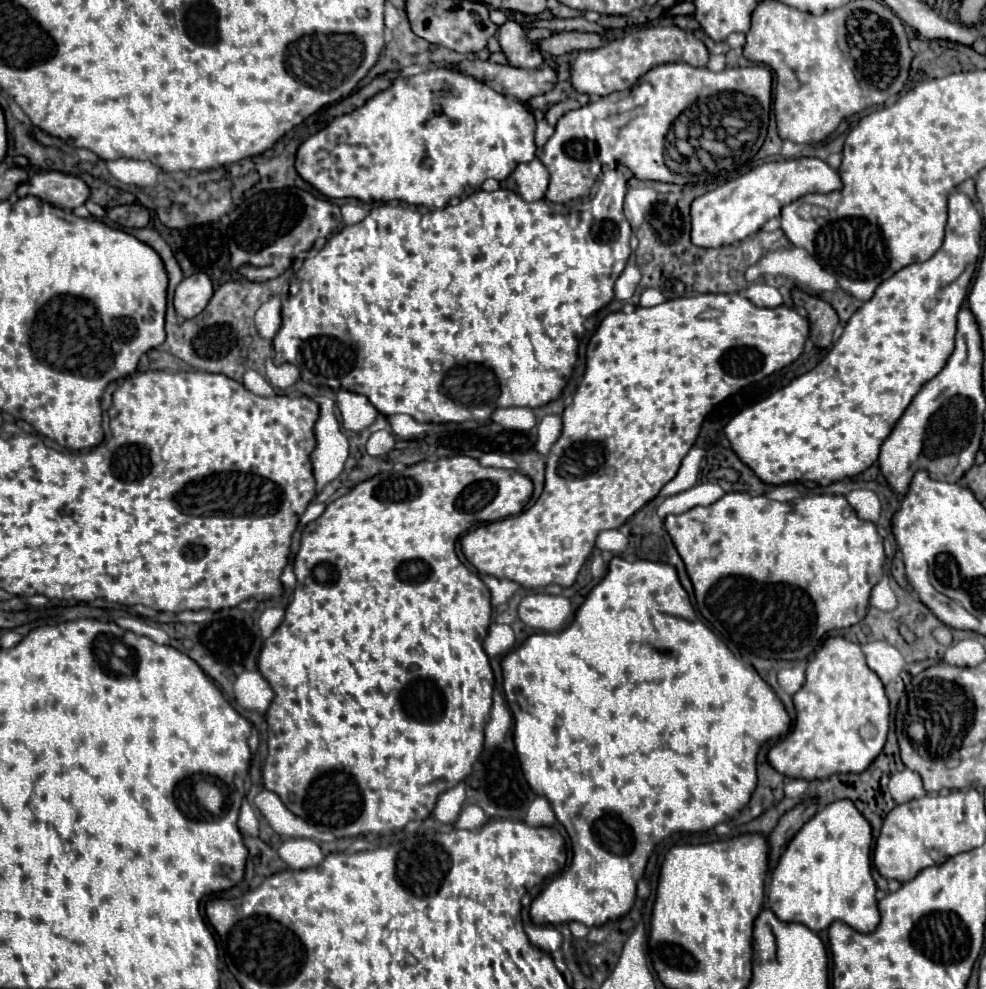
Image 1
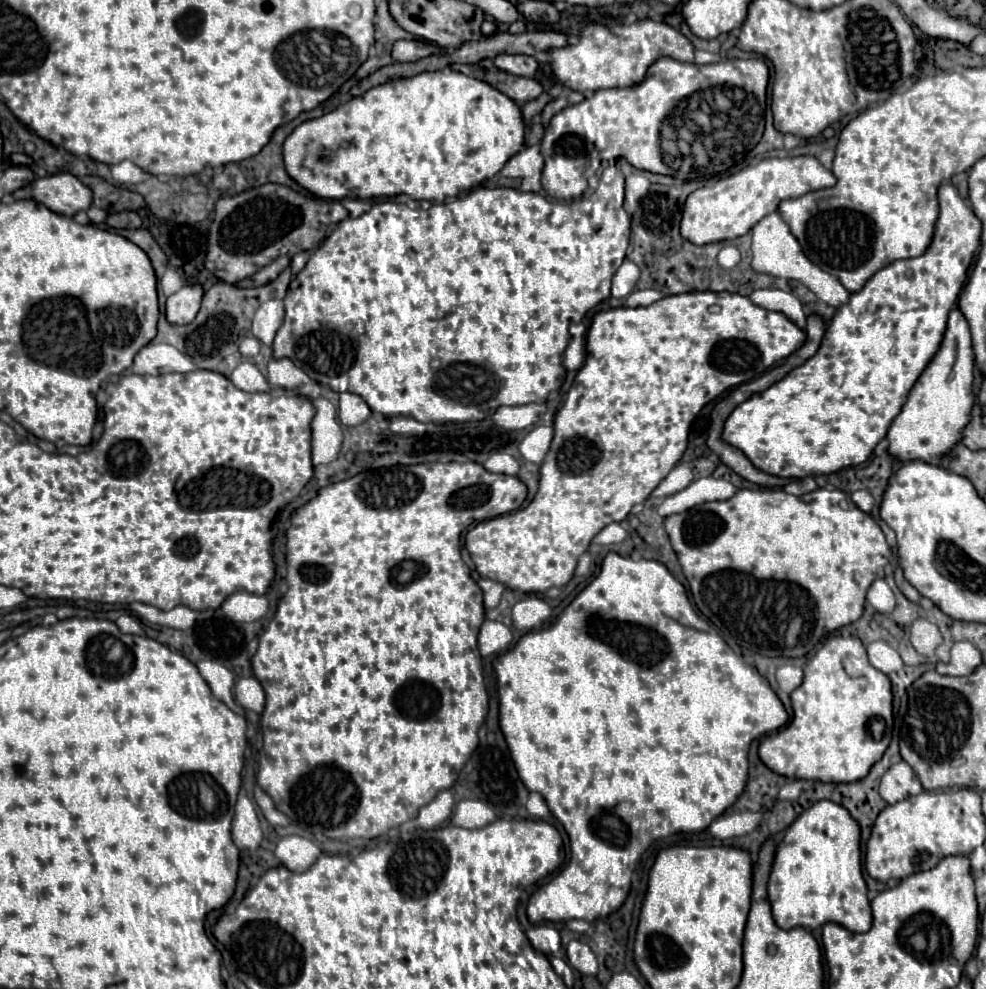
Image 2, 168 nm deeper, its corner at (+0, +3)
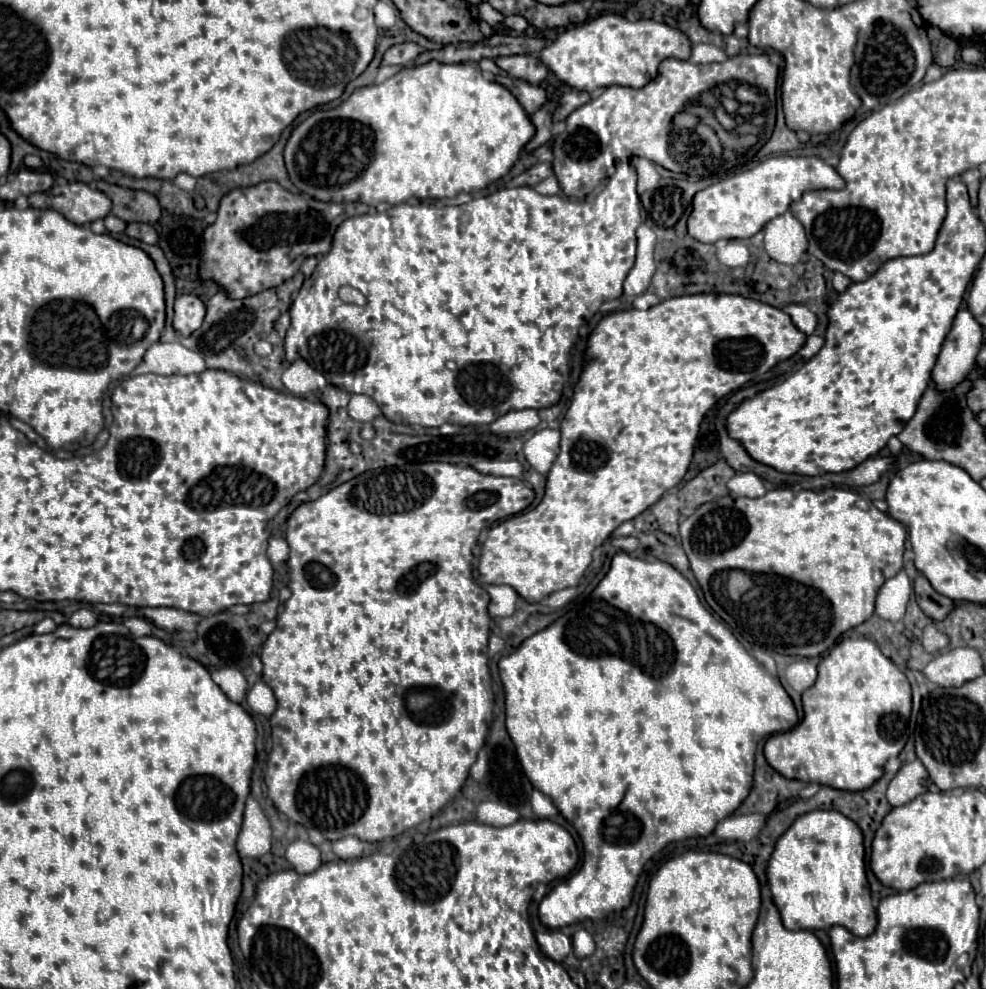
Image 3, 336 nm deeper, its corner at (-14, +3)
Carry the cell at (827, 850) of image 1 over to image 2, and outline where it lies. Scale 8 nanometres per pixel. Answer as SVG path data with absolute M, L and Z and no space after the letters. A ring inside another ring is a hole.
M817 801L795 819L777 845L767 889L773 919L781 929L815 929L829 921L839 923L853 933L871 929L873 913L861 871L859 841L861 829L857 821L853 821L851 813L835 801Z

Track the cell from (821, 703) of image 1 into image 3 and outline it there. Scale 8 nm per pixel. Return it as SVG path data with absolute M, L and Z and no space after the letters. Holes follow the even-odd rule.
M847 637L847 639L839 641L837 647L833 647L823 656L817 669L819 669L819 677L817 677L815 685L809 687L807 691L803 691L803 721L797 727L793 727L791 731L771 735L767 739L767 743L765 743L765 759L767 759L767 763L777 773L781 773L787 779L799 779L799 781L805 781L805 783L819 783L819 785L827 785L827 787L843 789L843 791L863 791L863 789L869 789L883 775L885 763L891 757L897 757L903 751L905 743L907 743L907 721L909 721L909 715L911 715L911 685L909 685L905 673L889 657L885 657L881 653L877 643L873 643L871 639L865 639L865 637L861 637L861 639Z

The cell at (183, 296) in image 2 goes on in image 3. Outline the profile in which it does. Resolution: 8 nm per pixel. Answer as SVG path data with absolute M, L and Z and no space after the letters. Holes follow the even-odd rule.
M181 295L175 299L175 317L173 327L183 337L189 337L195 329L201 327L205 317L205 303L195 295Z

